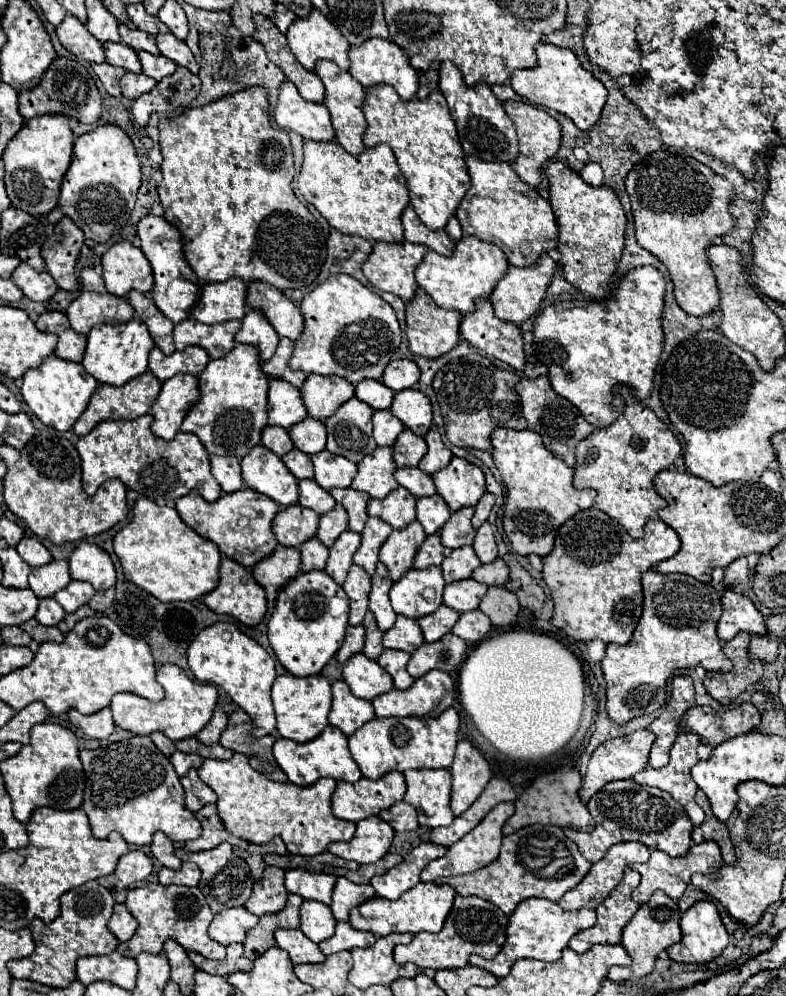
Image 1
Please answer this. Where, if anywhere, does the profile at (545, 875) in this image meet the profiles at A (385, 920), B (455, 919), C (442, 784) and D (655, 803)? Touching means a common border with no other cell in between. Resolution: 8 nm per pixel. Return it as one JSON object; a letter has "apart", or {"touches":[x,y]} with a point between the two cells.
{"A":{"touches":[447,884]},"B":{"touches":[485,900]},"C":"apart","D":{"touches":[577,847]}}

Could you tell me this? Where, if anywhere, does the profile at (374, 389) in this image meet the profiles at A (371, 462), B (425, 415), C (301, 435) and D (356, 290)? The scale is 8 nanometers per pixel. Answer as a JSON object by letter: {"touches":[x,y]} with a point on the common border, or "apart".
{"A":"apart","B":{"touches":[392,400]},"C":"apart","D":{"touches":[367,379]}}

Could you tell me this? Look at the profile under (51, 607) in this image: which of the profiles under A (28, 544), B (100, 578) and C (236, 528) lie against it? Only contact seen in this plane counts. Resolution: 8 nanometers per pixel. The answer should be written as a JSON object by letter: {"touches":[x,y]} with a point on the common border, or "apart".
{"A":"apart","B":"apart","C":"apart"}

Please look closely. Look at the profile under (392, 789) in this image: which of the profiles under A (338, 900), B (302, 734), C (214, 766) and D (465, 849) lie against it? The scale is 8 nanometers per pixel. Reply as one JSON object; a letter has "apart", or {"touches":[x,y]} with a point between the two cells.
{"A":"apart","B":"apart","C":{"touches":[333,812]},"D":"apart"}

